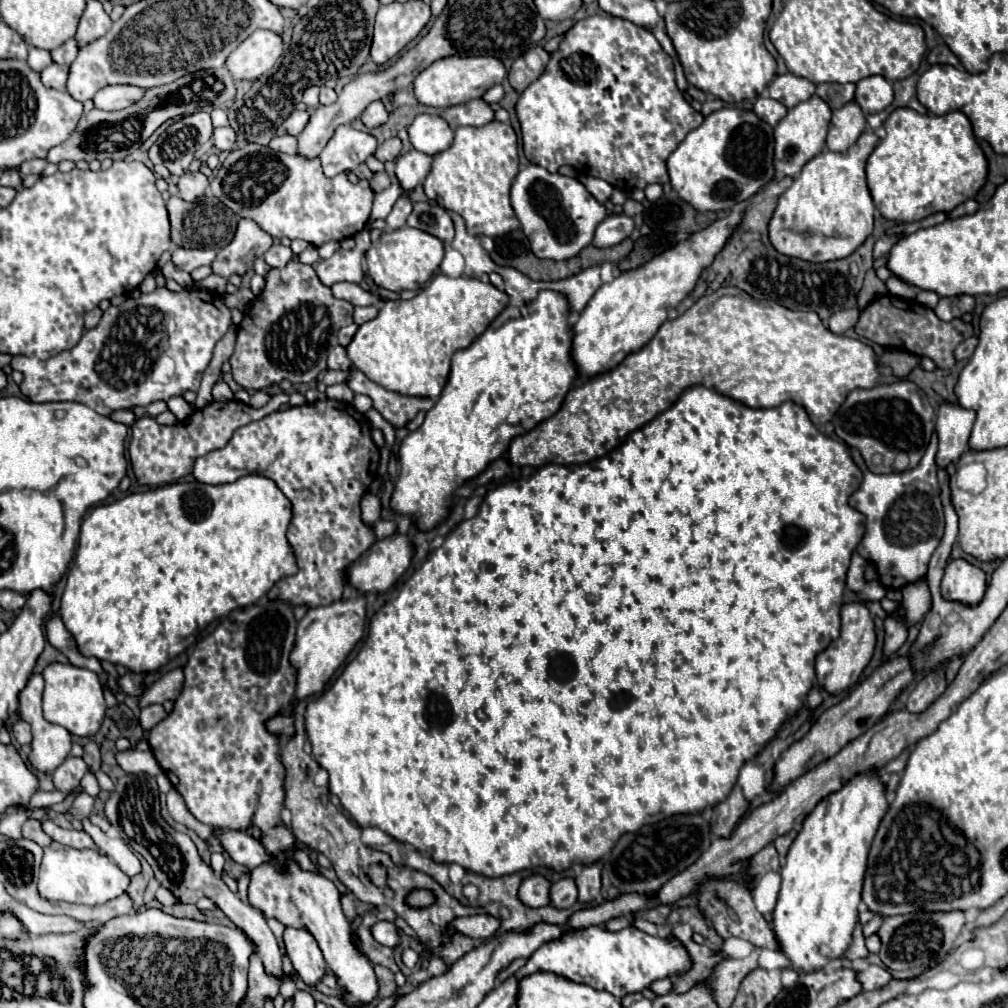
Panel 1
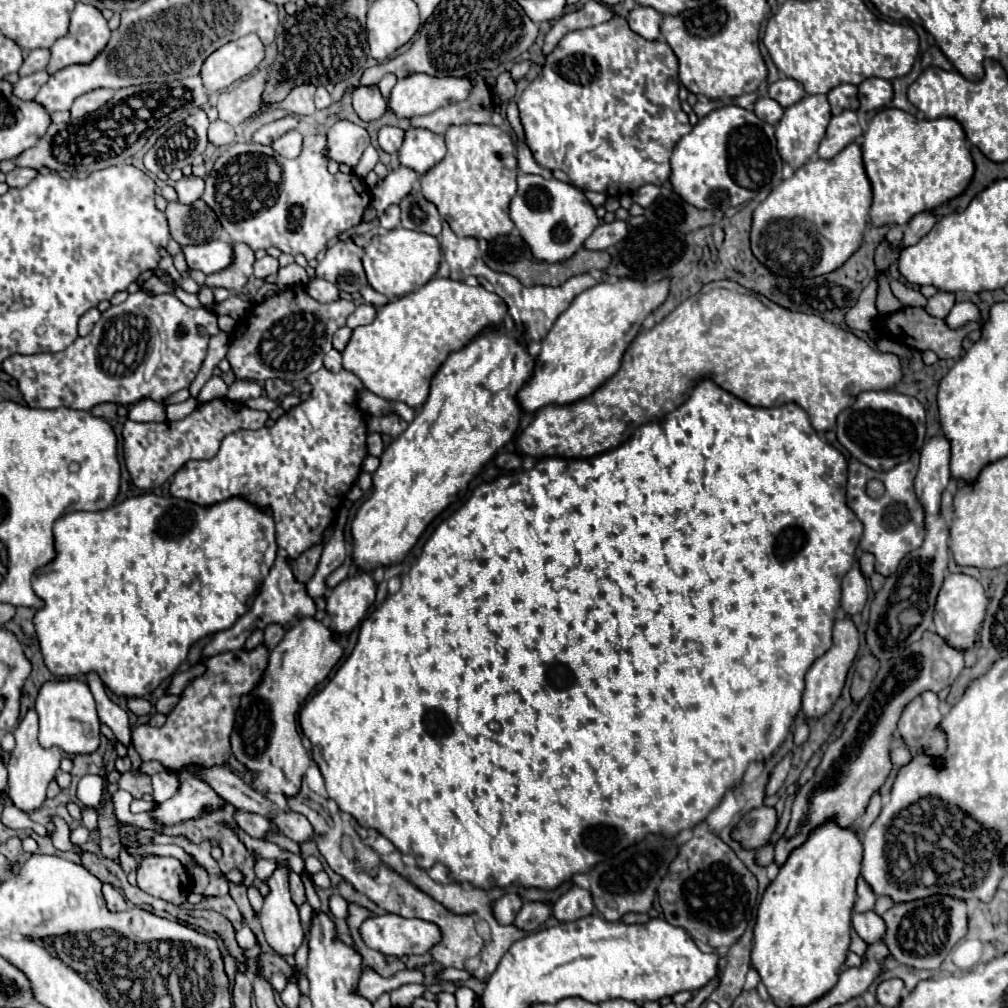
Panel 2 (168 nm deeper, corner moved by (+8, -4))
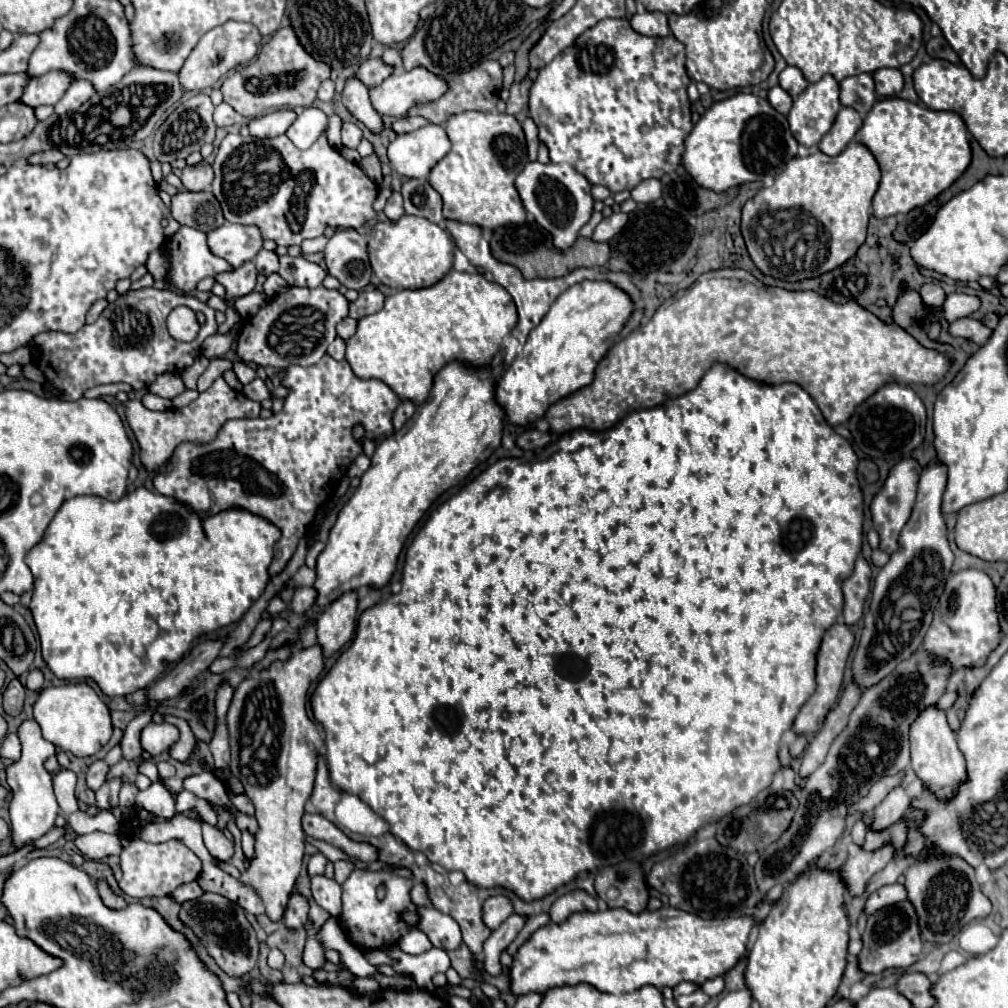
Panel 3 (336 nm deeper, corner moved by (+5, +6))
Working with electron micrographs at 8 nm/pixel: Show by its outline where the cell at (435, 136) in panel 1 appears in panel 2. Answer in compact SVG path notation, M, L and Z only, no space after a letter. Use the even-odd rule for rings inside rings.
M408 128L406 138L398 150L398 162L404 168L414 170L418 176L426 174L446 154L444 136L432 134L422 128Z

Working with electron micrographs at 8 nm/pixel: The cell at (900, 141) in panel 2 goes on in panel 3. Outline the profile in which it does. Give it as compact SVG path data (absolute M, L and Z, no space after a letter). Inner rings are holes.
M883 98L863 120L855 140L865 144L881 168L881 184L873 198L873 216L907 214L947 190L969 166L967 126L957 112L937 112L901 98Z

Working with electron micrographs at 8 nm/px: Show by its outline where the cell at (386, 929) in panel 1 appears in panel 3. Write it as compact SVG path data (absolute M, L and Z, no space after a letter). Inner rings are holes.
M419 906L415 912L419 916L415 928L425 932L433 946L447 948L447 950L461 946L461 930L451 916L427 906Z

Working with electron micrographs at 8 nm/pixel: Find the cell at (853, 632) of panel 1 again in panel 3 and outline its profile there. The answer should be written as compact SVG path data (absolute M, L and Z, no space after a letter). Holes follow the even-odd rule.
M837 622L833 624L821 642L821 648L817 652L817 690L813 692L813 696L801 706L797 718L795 718L795 732L797 734L807 734L807 732L817 732L823 726L823 720L827 716L827 712L831 710L831 706L837 702L839 690L841 690L841 682L843 682L843 672L845 672L845 664L849 658L849 652L853 648L855 636L851 632L851 628L845 622Z

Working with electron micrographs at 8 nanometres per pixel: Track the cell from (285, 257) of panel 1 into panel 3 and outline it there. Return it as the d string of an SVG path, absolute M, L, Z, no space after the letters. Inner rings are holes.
M261 250L261 252L255 256L253 262L255 262L257 270L259 270L261 274L265 274L265 276L269 276L269 274L273 274L273 272L279 270L279 258L277 258L277 254L271 252L271 250Z

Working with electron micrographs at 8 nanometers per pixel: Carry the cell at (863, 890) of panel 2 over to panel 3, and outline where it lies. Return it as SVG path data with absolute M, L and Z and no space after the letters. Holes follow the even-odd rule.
M849 844L849 856L845 860L845 864L841 866L843 872L843 880L849 888L849 896L857 898L865 894L865 888L869 884L869 880L883 870L893 858L893 848L885 846L877 852L867 852L857 844Z

